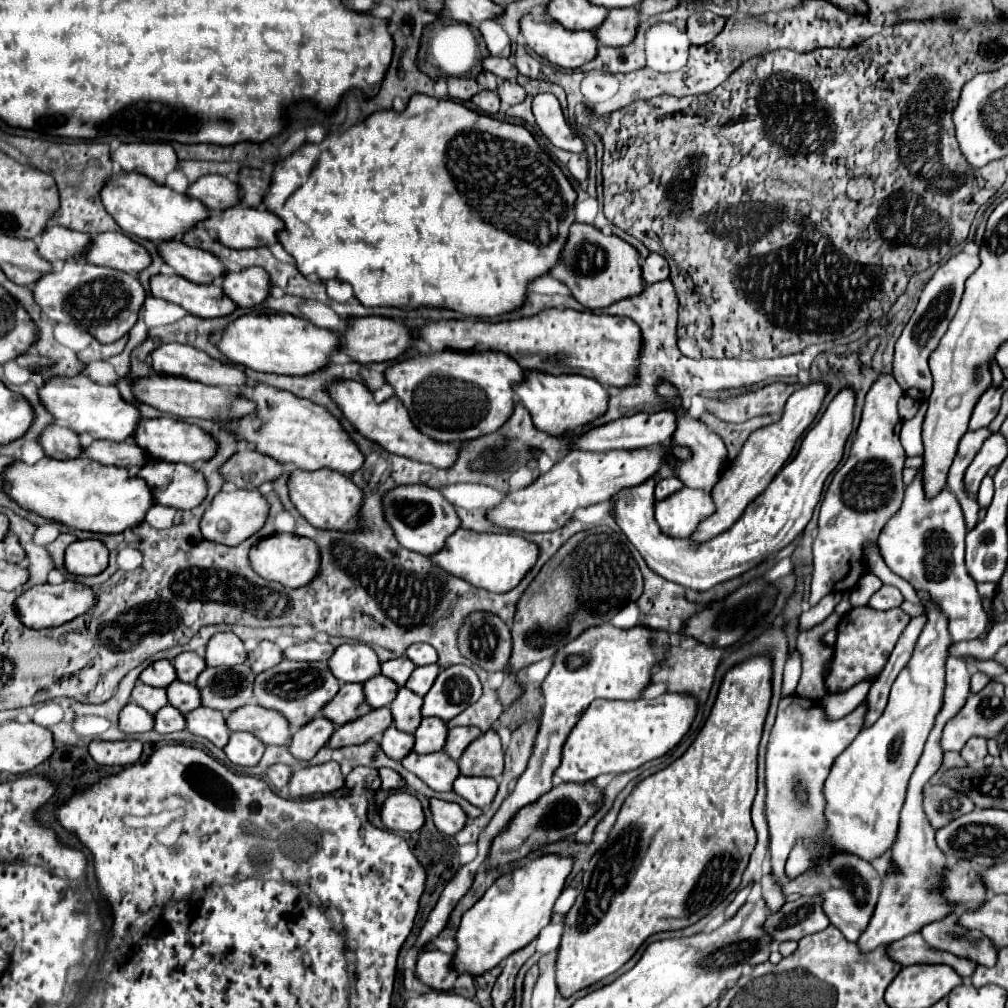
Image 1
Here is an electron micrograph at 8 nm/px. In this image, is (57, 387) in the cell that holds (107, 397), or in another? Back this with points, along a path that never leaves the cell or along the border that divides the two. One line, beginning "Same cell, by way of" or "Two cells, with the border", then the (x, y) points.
Same cell, by way of (104, 403)

